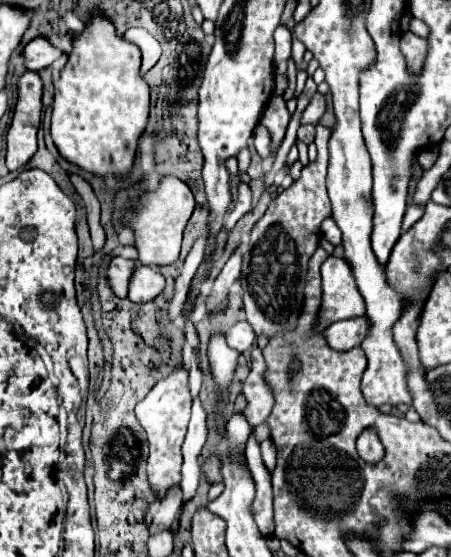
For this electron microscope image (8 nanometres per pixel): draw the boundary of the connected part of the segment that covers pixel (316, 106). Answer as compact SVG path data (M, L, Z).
M316 93L316 95L312 97L312 101L308 103L308 107L304 109L304 113L302 113L302 117L300 117L300 123L302 123L302 125L306 125L306 123L318 125L318 121L320 121L322 115L324 115L324 111L326 111L326 99L324 99L324 95Z

